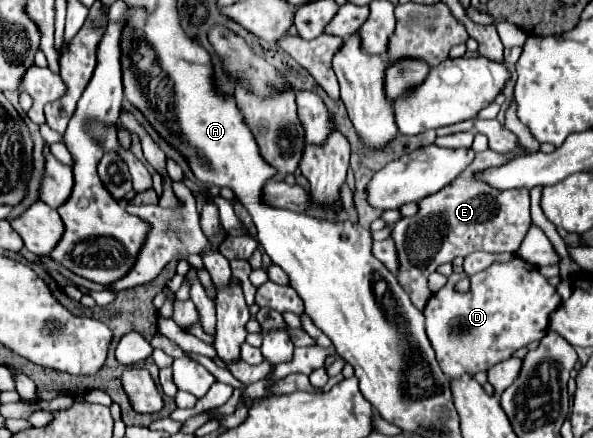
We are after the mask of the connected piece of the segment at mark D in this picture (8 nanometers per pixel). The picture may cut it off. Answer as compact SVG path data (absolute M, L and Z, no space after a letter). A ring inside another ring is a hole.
M513 256L509 262L493 262L473 276L451 274L447 284L433 294L425 306L425 330L443 374L477 374L507 360L515 350L529 342L541 340L547 334L549 316L559 304L561 296L557 294L557 288L549 284L539 268ZM459 278L469 278L471 288L467 294L453 290Z

